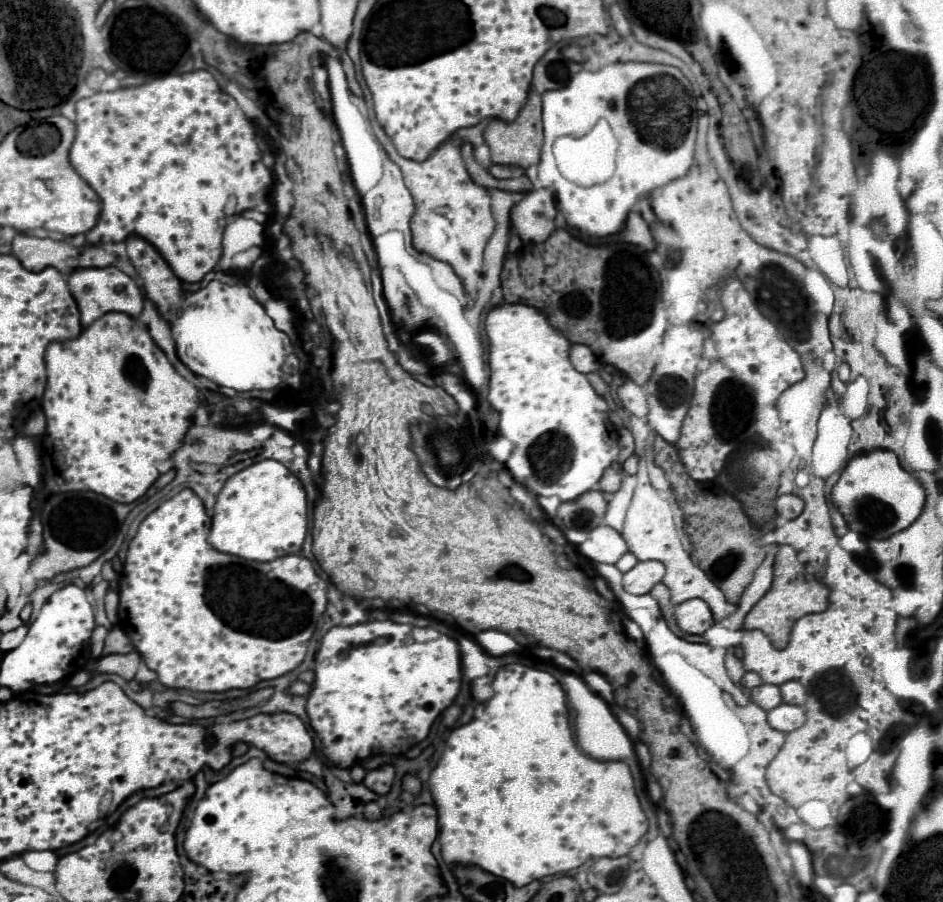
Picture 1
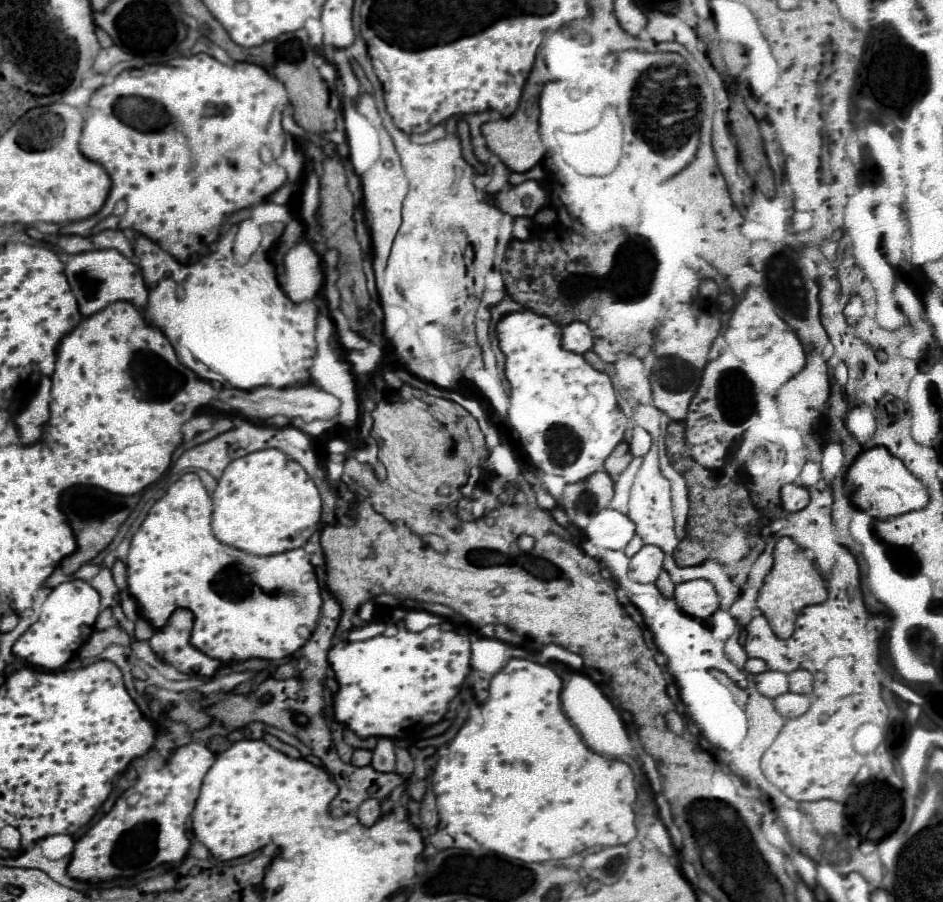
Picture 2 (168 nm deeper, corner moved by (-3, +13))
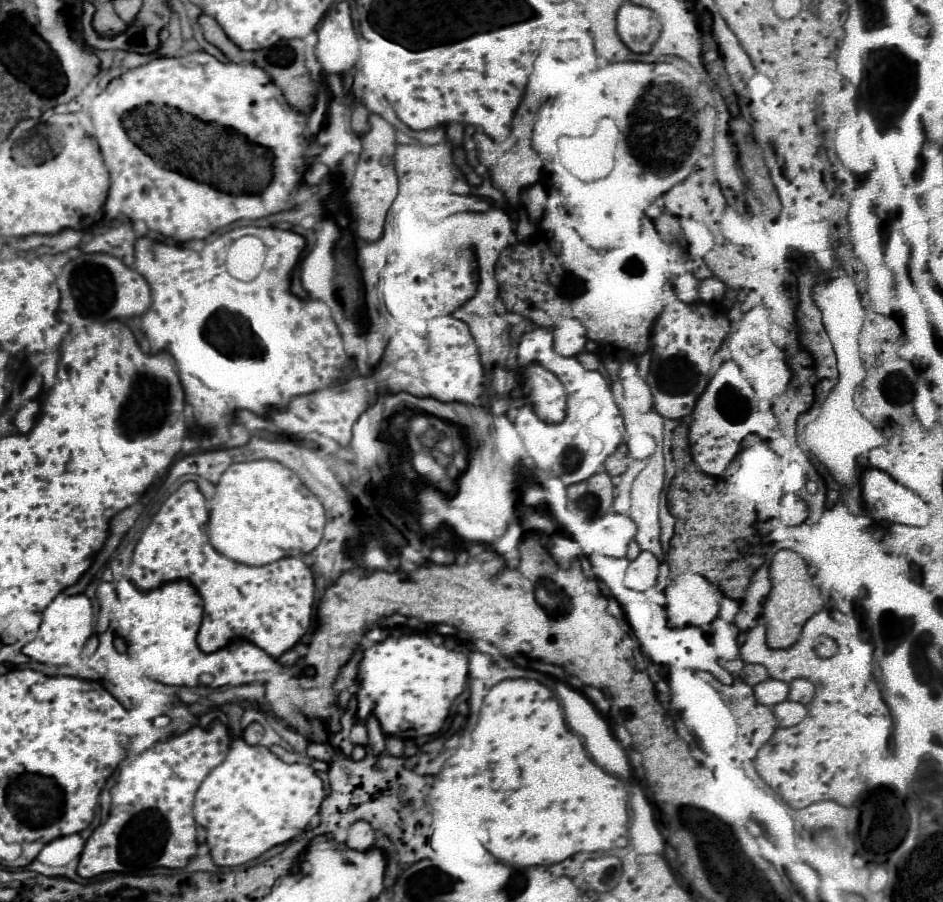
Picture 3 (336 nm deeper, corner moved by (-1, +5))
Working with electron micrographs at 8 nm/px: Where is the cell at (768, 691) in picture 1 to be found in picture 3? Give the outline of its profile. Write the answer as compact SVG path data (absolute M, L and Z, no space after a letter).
M766 679L754 687L754 695L762 705L774 707L788 699L788 683L778 679Z

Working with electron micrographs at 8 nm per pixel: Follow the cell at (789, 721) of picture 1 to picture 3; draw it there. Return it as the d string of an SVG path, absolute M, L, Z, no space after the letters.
M782 701L782 703L774 705L772 711L774 711L780 727L798 725L806 717L806 713L808 713L806 705L798 705L796 701Z

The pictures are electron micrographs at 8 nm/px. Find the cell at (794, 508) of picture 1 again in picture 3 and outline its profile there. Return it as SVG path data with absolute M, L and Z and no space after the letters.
M784 495L782 503L780 503L780 519L786 523L786 525L800 525L806 521L808 517L808 507L806 503L798 497L798 495Z

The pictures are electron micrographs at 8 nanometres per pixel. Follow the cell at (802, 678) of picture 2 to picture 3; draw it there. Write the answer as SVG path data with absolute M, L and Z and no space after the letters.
M794 679L790 683L790 695L788 695L790 701L808 705L812 701L812 697L814 697L814 685L808 679Z

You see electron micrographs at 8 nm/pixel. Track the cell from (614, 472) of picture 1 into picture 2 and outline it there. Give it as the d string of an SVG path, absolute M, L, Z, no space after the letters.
M620 443L620 445L610 453L610 457L606 459L604 471L606 471L610 477L616 477L616 475L620 475L620 473L628 467L630 459L632 459L632 455L630 455L630 451L628 451L628 443Z

